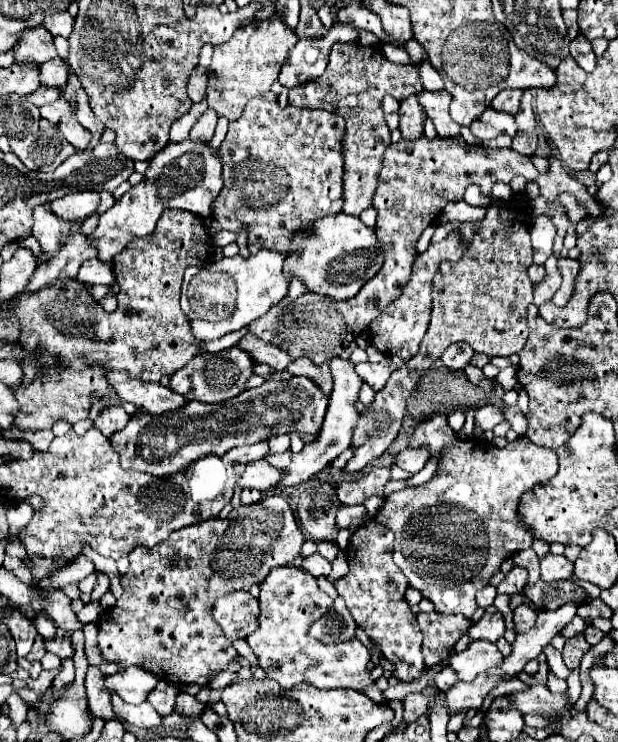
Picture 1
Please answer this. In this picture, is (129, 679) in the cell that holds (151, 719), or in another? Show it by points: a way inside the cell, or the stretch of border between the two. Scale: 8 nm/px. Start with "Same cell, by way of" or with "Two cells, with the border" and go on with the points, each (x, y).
Two cells, with the border (112, 694), (119, 694), (123, 701), (126, 701), (128, 704), (131, 705), (140, 705), (141, 703), (148, 702)

